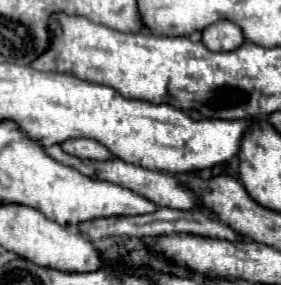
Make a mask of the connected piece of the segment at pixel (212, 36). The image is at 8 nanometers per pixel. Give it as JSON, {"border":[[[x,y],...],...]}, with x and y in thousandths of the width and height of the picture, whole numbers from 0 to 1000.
{"border":[[[772,74],[730,95],[715,116],[722,116],[715,144],[751,179],[829,179],[872,144],[858,102],[829,88],[829,74]]]}

